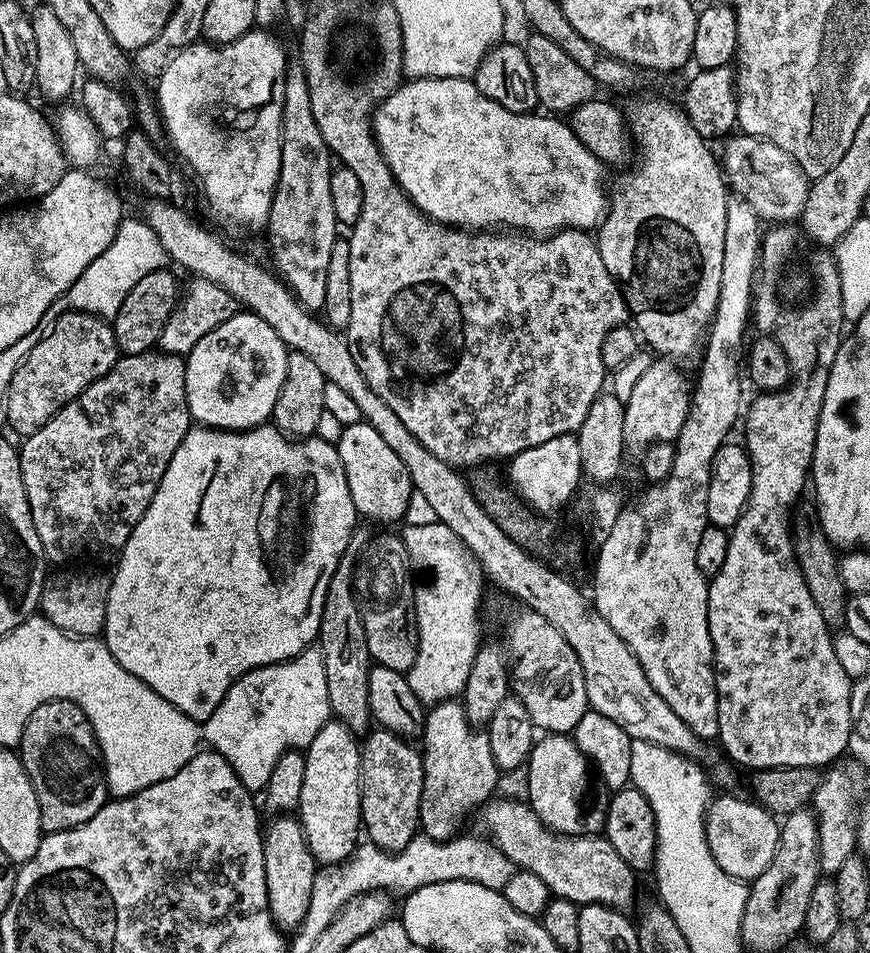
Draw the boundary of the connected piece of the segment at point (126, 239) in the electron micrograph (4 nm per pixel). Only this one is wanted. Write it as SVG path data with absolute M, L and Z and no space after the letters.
M142 218L136 220L121 219L118 230L114 234L114 242L82 270L82 274L64 291L58 301L60 312L92 312L95 316L111 318L118 314L122 302L126 302L126 294L134 290L134 285L142 282L146 274L161 271L169 263L162 242L158 242L158 234L150 230L150 226Z

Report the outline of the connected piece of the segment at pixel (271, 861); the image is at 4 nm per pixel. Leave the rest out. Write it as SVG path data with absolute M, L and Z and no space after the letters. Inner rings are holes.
M280 814L272 825L263 829L264 865L266 866L266 890L268 891L268 910L281 925L299 925L307 912L308 896L314 886L318 862L312 856L306 842L304 828L299 819L292 814ZM284 895L297 896L297 900L287 900Z

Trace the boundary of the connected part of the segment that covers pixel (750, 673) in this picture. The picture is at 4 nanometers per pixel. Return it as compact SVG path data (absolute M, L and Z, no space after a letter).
M788 222L777 223L762 236L750 316L763 335L773 336L778 346L786 350L792 381L781 392L759 393L749 408L747 405L742 420L742 444L752 464L753 485L744 512L730 529L726 562L722 562L722 570L711 577L708 585L708 629L716 670L720 727L718 744L733 765L745 764L751 770L786 766L823 769L848 752L852 729L850 698L854 680L838 663L833 633L822 622L822 614L818 614L818 606L814 606L814 598L806 590L806 578L802 578L796 561L790 527L794 509L801 503L800 495L804 488L806 492L810 480L826 382L830 382L830 370L840 349L840 327L846 324L833 253L799 252L796 247L800 240L801 229Z

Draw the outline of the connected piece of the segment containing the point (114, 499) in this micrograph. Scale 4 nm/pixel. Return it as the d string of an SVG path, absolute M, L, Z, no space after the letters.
M153 350L133 356L121 355L115 366L105 376L94 381L83 394L69 402L57 416L52 416L46 422L46 426L38 429L33 436L27 437L18 448L22 466L22 482L26 486L26 498L30 502L30 514L34 518L34 530L38 530L38 542L42 542L45 561L49 565L60 564L56 566L72 566L75 565L72 564L75 560L115 561L126 546L134 526L138 526L142 514L146 514L146 506L150 506L150 498L154 498L158 490L158 482L162 482L169 475L173 467L174 450L178 450L182 438L193 424L194 421L186 402L185 357Z

